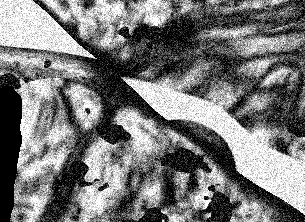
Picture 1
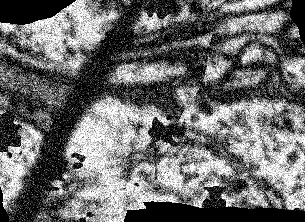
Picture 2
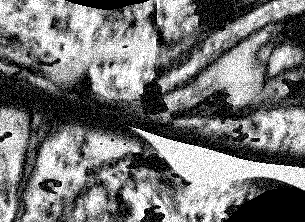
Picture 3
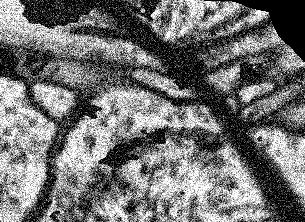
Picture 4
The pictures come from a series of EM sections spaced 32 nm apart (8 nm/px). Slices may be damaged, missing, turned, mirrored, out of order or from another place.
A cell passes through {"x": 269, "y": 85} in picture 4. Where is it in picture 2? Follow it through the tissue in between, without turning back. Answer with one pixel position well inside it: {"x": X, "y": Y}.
{"x": 257, "y": 53}

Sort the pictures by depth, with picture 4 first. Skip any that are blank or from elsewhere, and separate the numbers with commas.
4, 3, 2, 1

